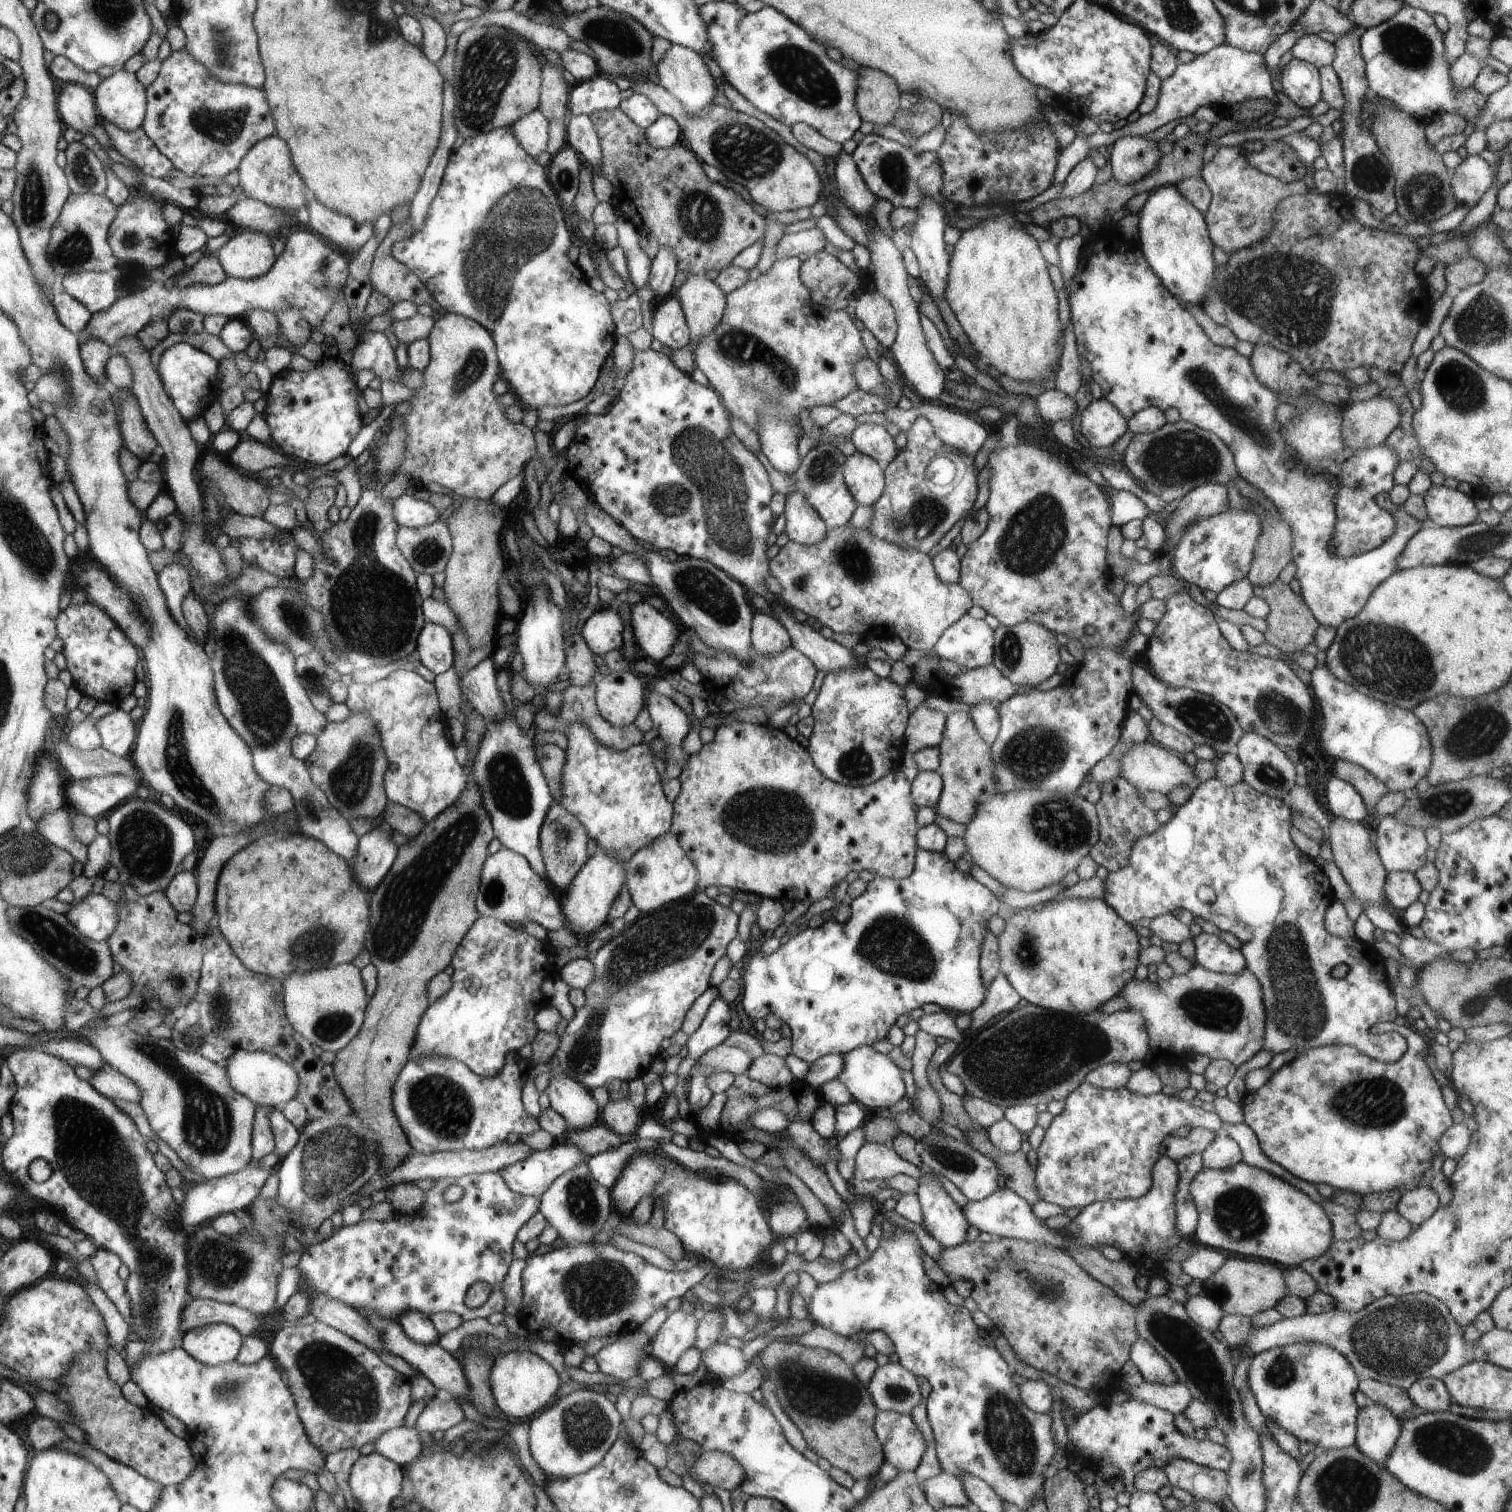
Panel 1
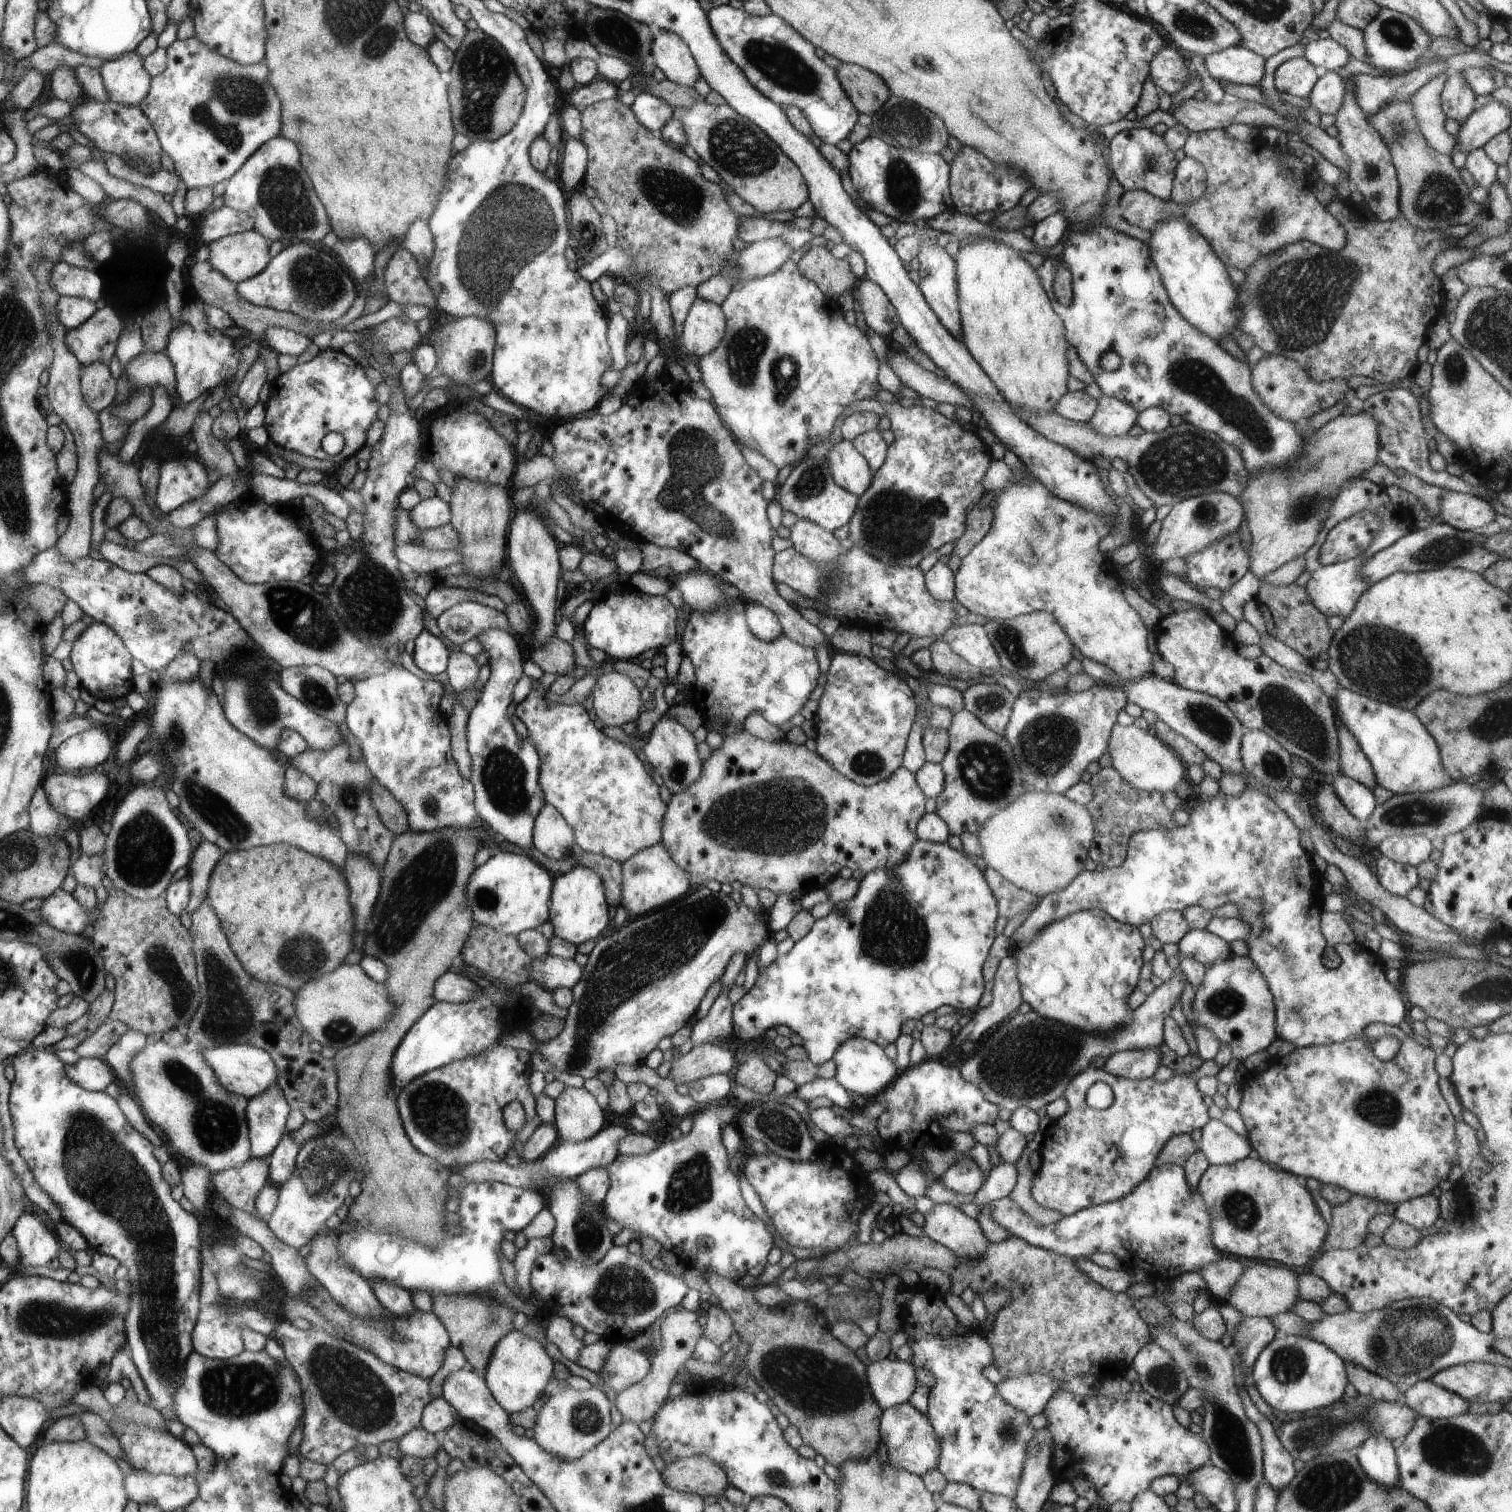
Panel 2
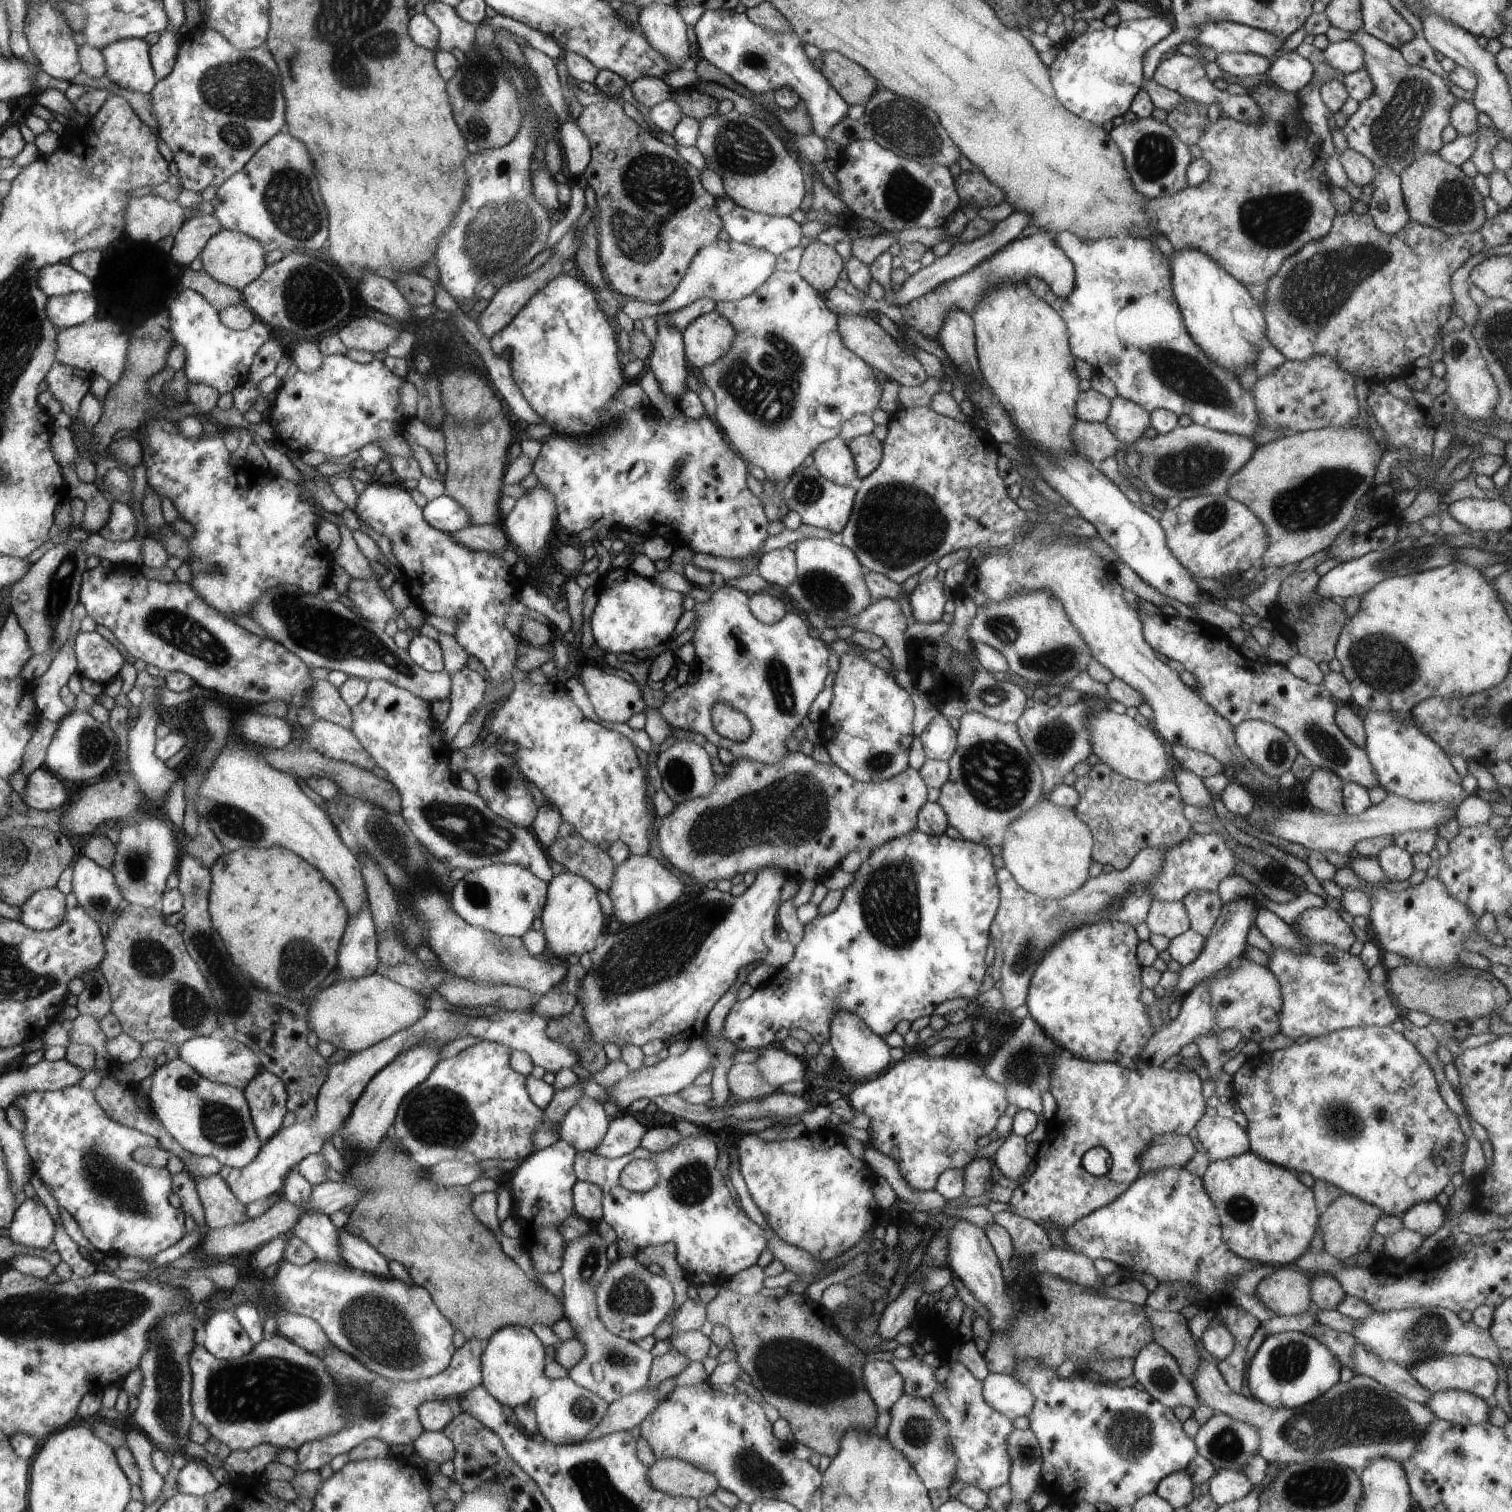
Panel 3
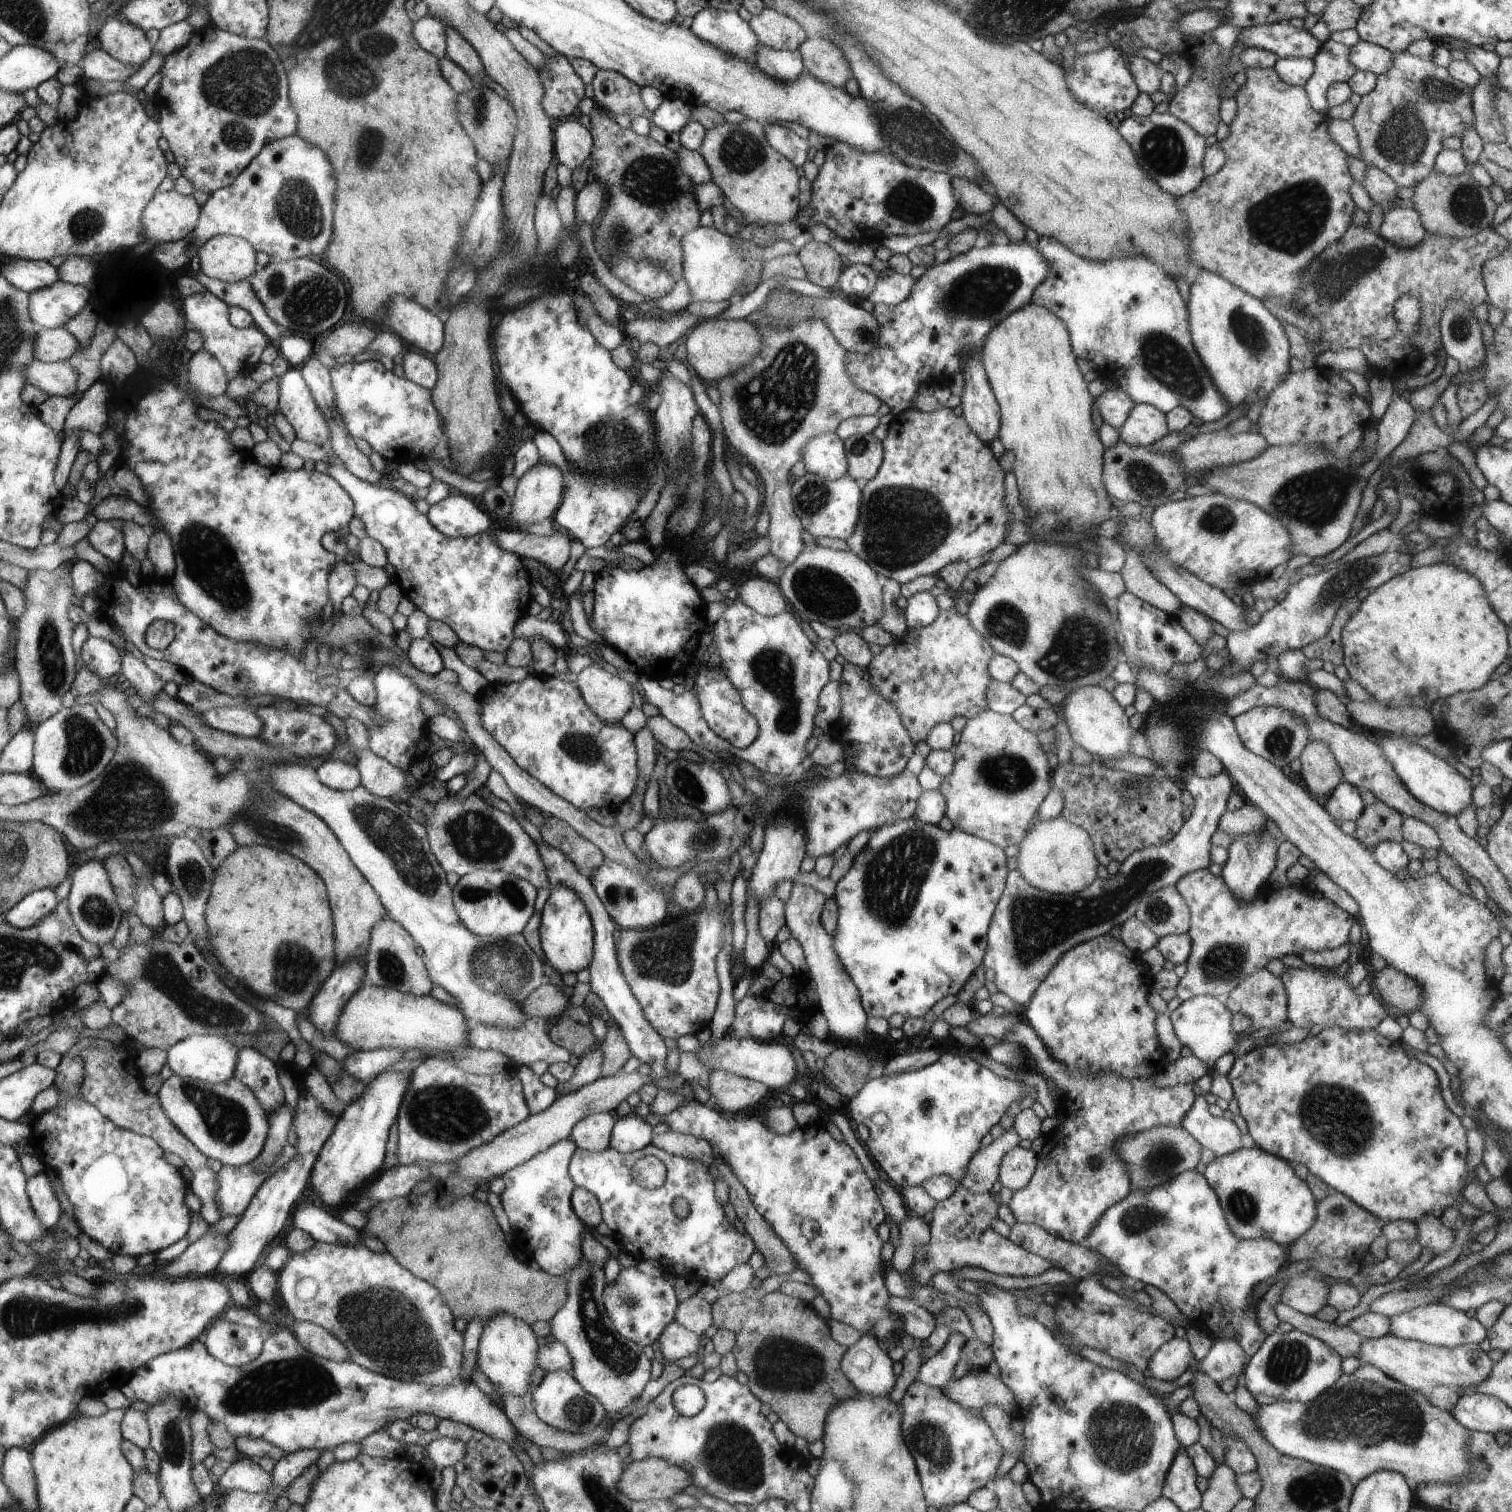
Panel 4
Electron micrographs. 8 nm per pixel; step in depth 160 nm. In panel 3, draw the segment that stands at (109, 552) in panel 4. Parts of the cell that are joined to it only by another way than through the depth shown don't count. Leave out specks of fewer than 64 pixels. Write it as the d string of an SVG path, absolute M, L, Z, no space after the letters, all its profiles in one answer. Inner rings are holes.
M117 501L111 504L111 513L104 528L98 532L102 538L112 542L124 542L136 534L136 518L128 503Z

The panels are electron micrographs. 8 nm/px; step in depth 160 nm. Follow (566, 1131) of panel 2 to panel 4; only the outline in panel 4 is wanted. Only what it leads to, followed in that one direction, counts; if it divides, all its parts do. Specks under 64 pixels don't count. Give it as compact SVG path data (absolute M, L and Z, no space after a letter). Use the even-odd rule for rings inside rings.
M612 1113L590 1114L573 1126L569 1139L578 1149L601 1153L608 1148L608 1142L611 1142L614 1122L616 1118Z

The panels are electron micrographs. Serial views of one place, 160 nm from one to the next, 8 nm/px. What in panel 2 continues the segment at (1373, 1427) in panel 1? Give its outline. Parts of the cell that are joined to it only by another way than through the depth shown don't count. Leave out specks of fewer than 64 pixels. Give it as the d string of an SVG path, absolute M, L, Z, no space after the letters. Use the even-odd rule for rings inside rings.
M1381 1434L1369 1436L1355 1454L1364 1474L1372 1481L1388 1489L1399 1486L1397 1454L1387 1438Z

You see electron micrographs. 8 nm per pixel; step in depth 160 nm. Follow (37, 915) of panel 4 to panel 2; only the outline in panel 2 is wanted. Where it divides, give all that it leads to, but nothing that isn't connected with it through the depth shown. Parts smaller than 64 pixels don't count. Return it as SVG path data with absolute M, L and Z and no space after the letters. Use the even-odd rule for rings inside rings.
M62 888L43 899L38 912L46 924L68 934L78 936L90 924L85 908Z

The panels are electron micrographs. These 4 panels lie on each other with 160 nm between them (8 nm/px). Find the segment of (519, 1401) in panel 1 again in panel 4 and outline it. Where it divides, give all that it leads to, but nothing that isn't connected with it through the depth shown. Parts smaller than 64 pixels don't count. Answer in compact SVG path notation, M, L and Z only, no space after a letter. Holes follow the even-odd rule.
M500 1313L485 1320L477 1348L477 1365L502 1394L523 1395L530 1386L538 1352L538 1340L526 1321L516 1315Z

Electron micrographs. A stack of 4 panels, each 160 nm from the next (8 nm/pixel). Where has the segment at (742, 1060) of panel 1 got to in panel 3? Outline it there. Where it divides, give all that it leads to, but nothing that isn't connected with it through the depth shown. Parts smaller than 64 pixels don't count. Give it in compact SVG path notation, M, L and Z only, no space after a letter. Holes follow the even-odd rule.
M703 1038L694 1039L689 1042L689 1048L683 1054L678 1056L669 1055L653 1066L642 1067L634 1072L630 1071L626 1078L623 1078L619 1083L616 1083L607 1090L609 1098L612 1098L614 1103L624 1112L628 1110L634 1101L641 1098L652 1100L660 1095L678 1094L678 1092L685 1089L702 1071L710 1066L710 1060L712 1060L714 1055L708 1052L705 1043Z

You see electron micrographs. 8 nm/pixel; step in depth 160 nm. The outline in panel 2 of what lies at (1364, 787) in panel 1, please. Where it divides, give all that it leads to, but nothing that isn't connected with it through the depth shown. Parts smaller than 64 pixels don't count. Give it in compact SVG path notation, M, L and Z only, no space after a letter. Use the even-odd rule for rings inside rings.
M1338 724L1337 729L1339 756L1341 758L1341 769L1343 774L1348 775L1350 778L1374 790L1377 780L1375 779L1370 761L1362 752L1360 745L1347 726Z

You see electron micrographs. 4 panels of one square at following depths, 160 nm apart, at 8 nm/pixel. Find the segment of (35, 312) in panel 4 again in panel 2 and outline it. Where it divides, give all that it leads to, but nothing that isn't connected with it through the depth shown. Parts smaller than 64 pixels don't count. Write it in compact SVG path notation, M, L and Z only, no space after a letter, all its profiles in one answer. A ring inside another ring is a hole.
M60 295L55 306L55 315L59 324L65 326L69 332L84 324L99 308L100 302Z

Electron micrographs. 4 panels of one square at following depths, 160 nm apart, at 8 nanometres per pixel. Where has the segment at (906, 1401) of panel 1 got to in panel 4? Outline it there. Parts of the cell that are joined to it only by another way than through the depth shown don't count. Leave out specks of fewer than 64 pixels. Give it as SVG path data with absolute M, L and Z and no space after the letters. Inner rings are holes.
M862 1335L860 1340L848 1348L845 1356L841 1360L841 1369L846 1378L857 1387L857 1392L867 1395L888 1395L896 1384L894 1376L893 1360L890 1359L887 1351L882 1350L878 1345L878 1340L873 1335Z

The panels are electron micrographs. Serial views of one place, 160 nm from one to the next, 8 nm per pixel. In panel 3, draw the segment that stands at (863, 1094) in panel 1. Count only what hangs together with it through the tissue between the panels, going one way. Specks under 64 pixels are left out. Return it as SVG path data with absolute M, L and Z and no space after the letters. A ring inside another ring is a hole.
M841 1010L833 1014L832 1033L829 1038L834 1050L834 1060L842 1073L854 1078L859 1084L866 1082L892 1066L889 1043L875 1033L863 1018L852 1011Z

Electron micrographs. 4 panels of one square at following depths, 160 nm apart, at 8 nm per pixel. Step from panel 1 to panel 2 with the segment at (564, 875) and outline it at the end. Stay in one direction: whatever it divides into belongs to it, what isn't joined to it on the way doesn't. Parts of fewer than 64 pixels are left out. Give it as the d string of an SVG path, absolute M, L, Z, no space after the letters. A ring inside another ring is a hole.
M546 803L537 817L533 844L536 850L556 860L567 857L566 852L575 846L573 828L553 804Z

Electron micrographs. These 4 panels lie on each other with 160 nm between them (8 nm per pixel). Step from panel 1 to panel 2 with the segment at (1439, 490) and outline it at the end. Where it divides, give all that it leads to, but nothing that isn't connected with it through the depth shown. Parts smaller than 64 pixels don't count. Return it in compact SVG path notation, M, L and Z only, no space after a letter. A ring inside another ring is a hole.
M1456 491L1443 493L1439 509L1442 522L1471 533L1490 524L1497 513L1485 498Z

